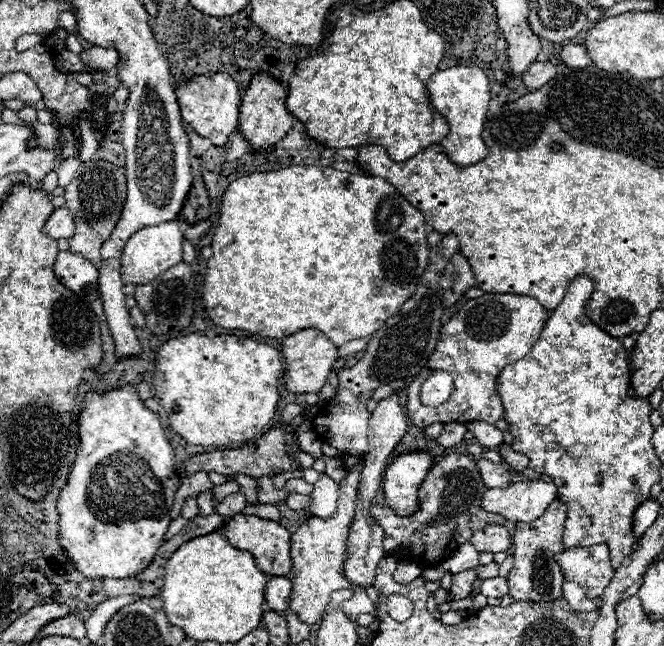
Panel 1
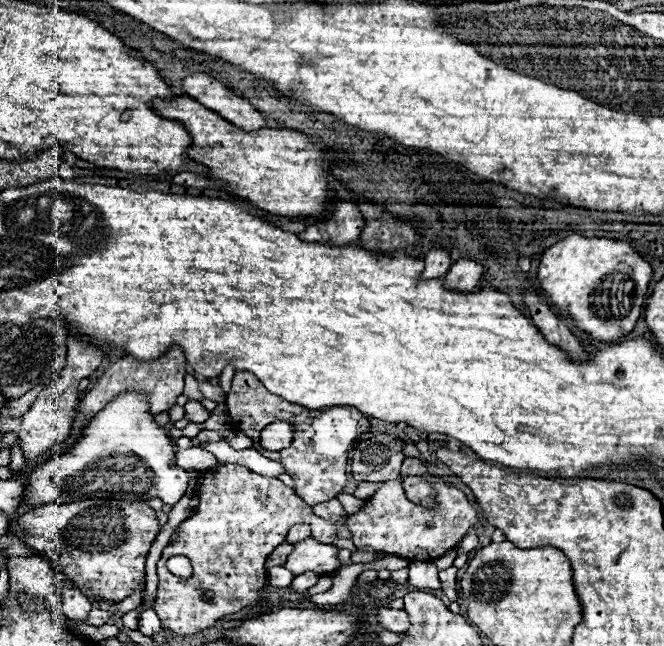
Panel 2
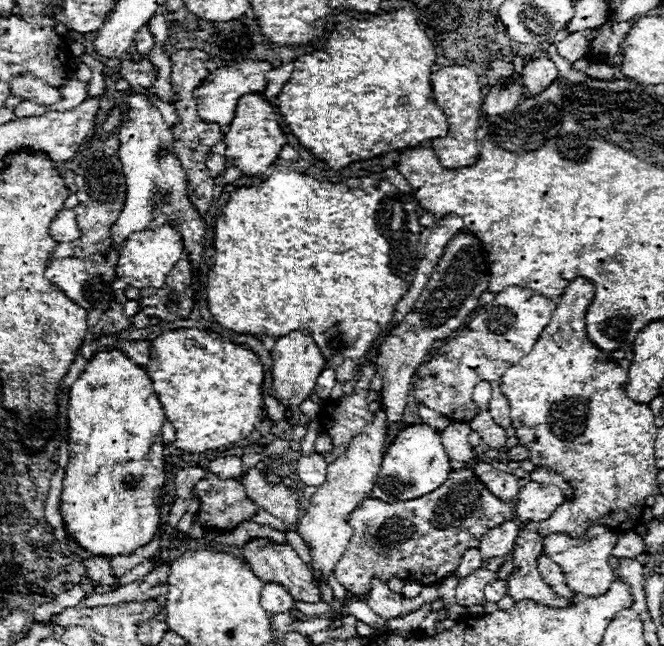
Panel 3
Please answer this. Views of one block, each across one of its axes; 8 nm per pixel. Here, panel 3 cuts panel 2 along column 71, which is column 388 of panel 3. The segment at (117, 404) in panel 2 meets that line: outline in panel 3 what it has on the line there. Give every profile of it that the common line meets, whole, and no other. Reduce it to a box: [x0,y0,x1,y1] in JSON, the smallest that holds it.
[370,424,452,502]

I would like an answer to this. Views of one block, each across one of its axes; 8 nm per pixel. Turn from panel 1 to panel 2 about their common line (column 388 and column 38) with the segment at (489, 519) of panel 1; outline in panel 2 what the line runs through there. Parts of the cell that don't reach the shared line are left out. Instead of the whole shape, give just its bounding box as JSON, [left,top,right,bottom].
[18,500,160,602]

